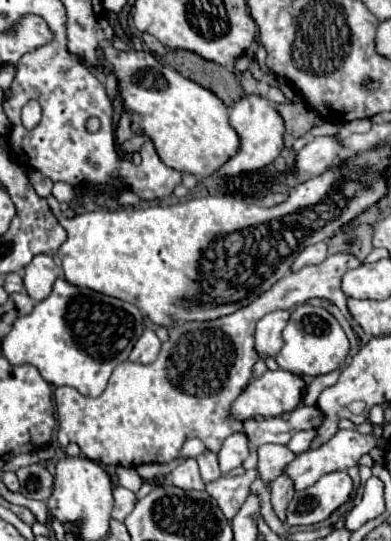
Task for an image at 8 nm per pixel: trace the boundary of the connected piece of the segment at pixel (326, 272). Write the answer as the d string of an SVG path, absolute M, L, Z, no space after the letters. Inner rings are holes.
M337 253L329 255L323 263L305 267L297 273L287 273L283 279L279 279L269 291L265 291L257 301L249 303L247 307L241 307L239 311L213 319L213 321L189 321L181 327L169 329L169 341L163 343L159 357L149 363L133 363L123 361L113 369L109 377L107 389L99 397L85 397L73 387L57 387L55 391L55 403L57 403L57 415L61 415L61 431L57 431L57 439L61 447L67 447L69 443L77 443L81 447L81 453L97 461L101 465L123 465L123 467L139 467L143 463L169 463L179 457L179 451L183 443L191 437L199 437L209 451L219 453L223 441L239 433L243 429L243 423L233 421L229 417L231 403L243 393L247 383L253 377L253 365L259 359L255 347L253 347L253 335L255 325L261 317L265 317L271 311L277 309L293 309L295 305L301 305L313 297L329 299L333 301L345 317L351 317L347 309L347 297L339 291L341 277L345 271L359 267L361 261L349 253Z

